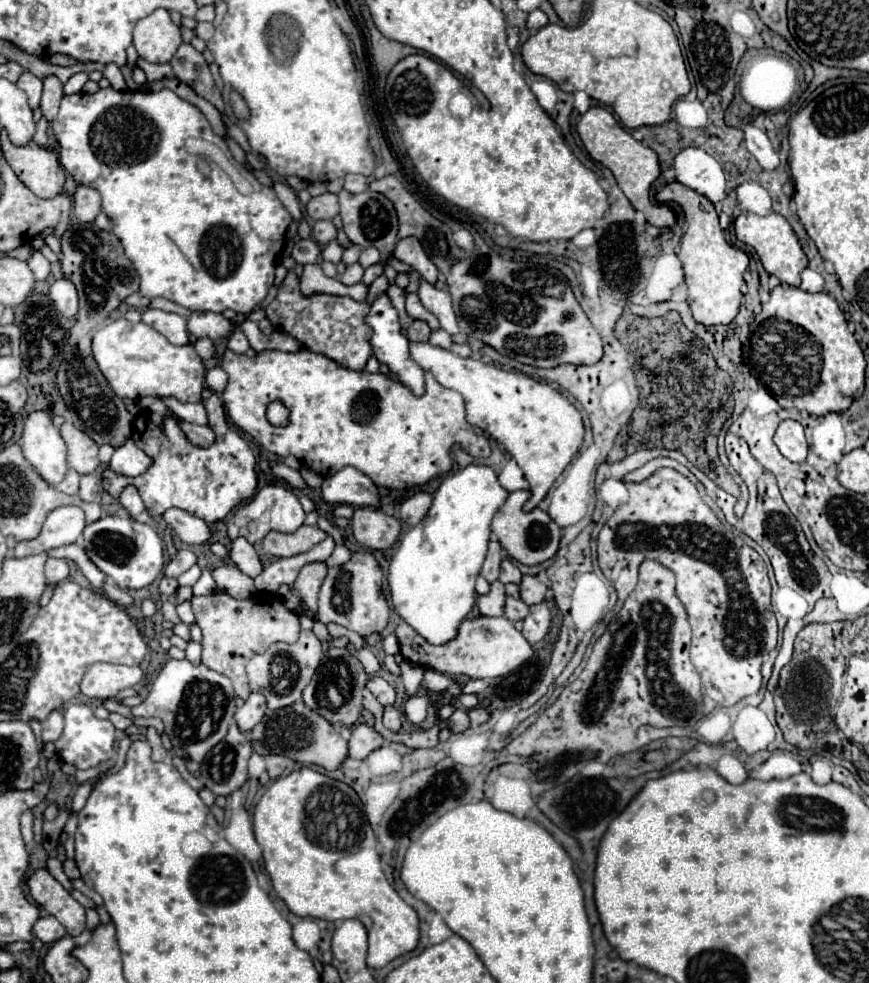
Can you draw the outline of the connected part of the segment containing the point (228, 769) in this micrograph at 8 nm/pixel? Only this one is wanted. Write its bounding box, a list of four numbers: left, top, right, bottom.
[202,724,252,796]

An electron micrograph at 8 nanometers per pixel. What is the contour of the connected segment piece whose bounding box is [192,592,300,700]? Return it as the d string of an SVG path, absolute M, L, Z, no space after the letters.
M214 592L210 596L194 596L192 610L196 624L202 628L202 662L228 676L234 684L234 692L246 700L250 694L246 664L254 654L264 654L274 642L296 642L300 634L298 614L288 610L282 600L270 594L254 594L246 600L236 600L226 592Z

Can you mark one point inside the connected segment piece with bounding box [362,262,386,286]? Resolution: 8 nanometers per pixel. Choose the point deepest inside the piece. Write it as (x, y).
(373, 272)

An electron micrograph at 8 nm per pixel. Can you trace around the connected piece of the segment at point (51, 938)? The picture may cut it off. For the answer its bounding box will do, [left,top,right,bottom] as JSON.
[34,916,66,944]

